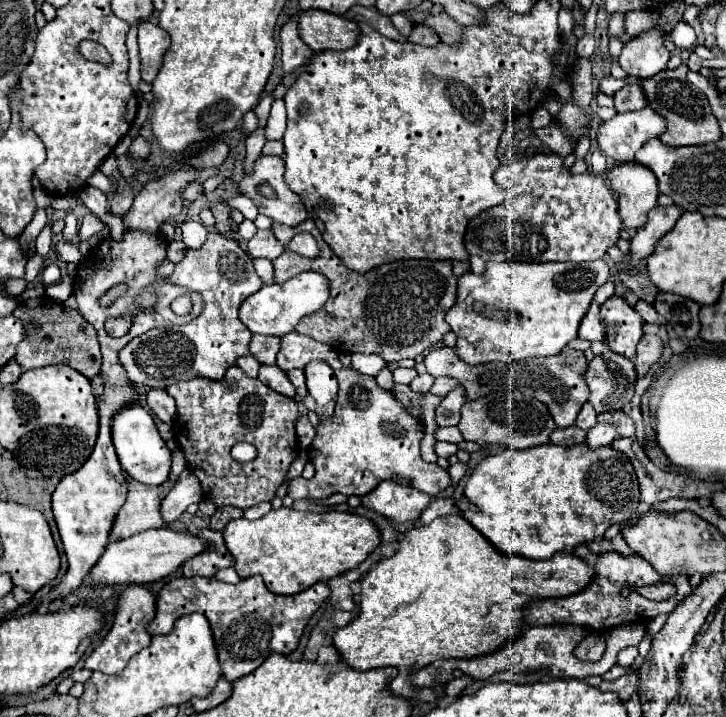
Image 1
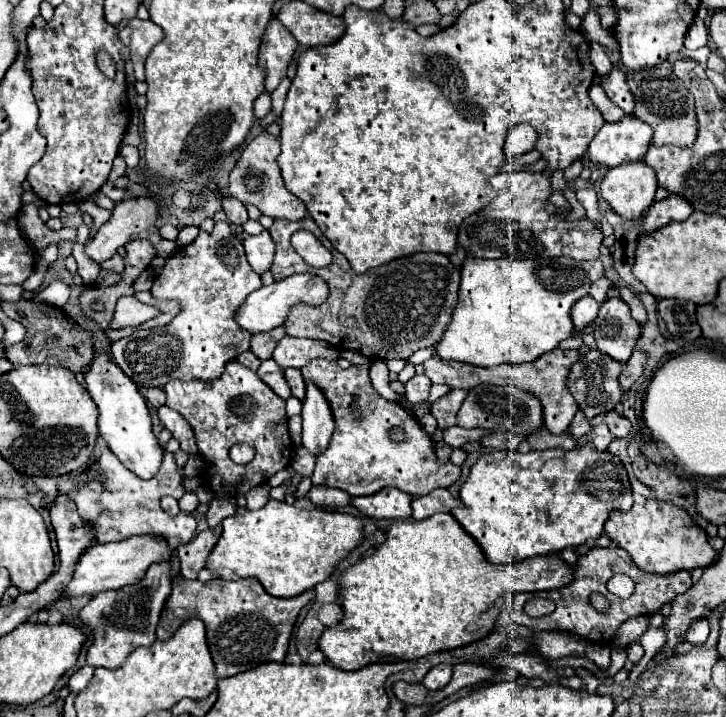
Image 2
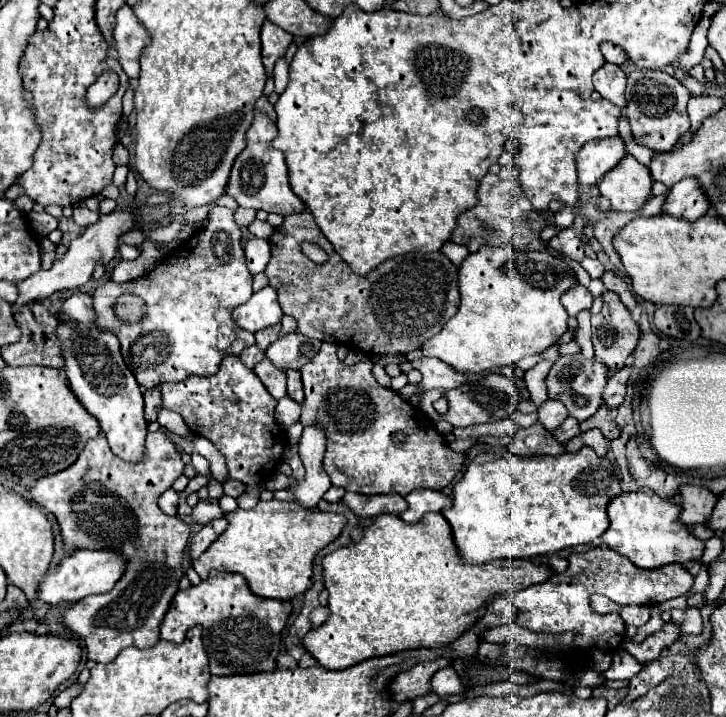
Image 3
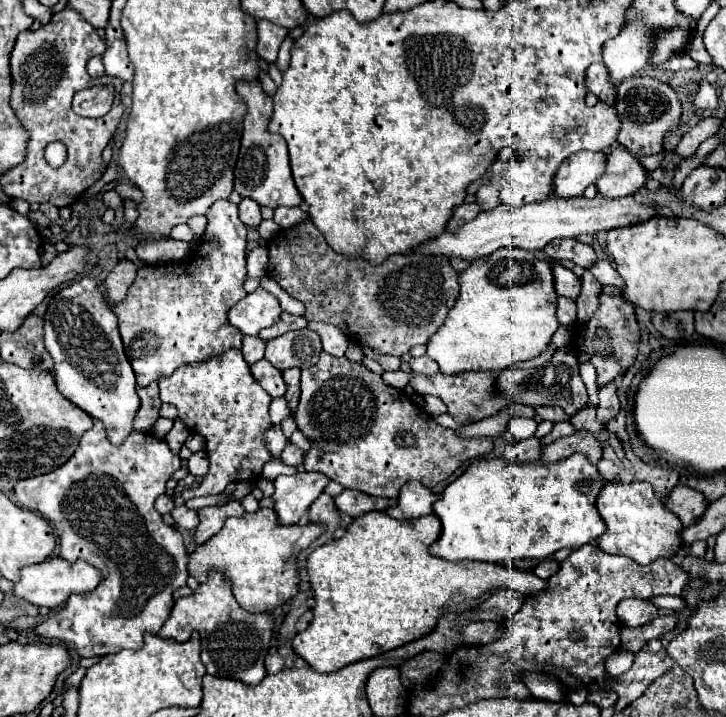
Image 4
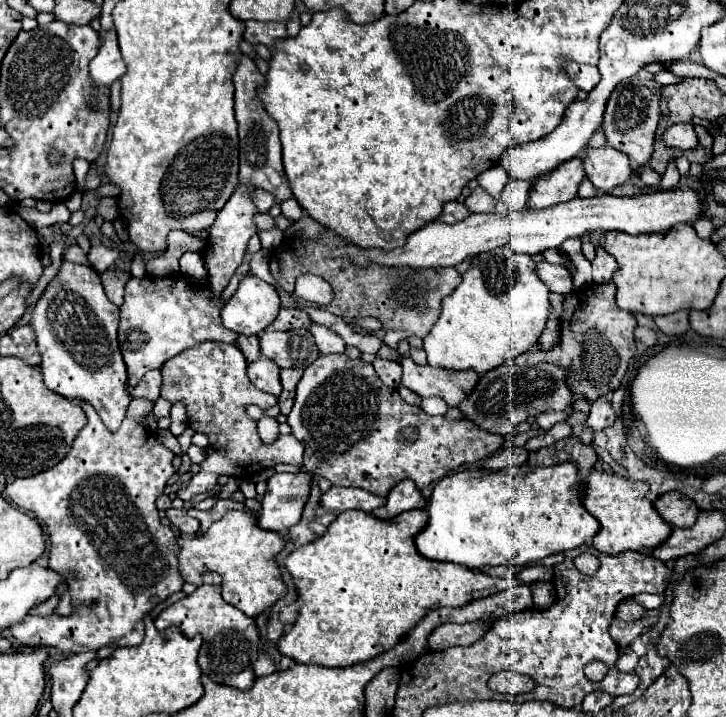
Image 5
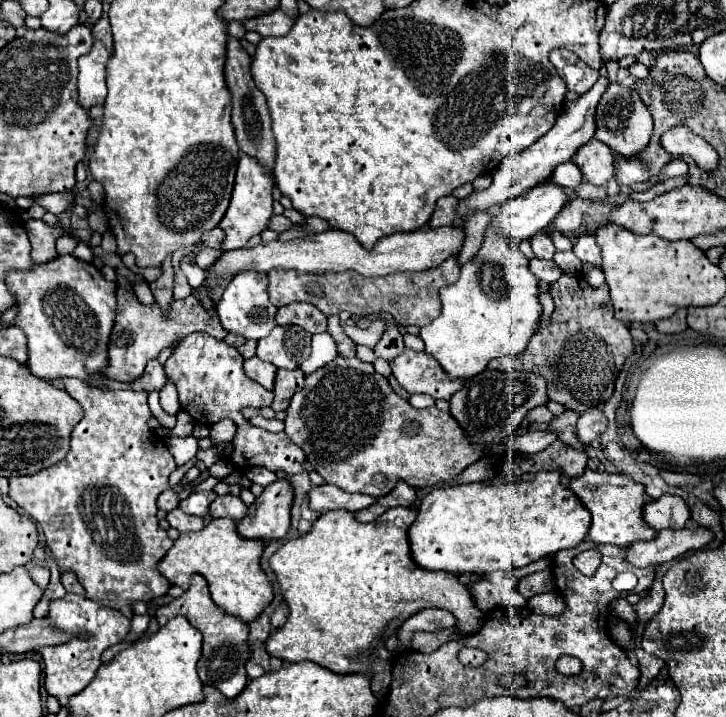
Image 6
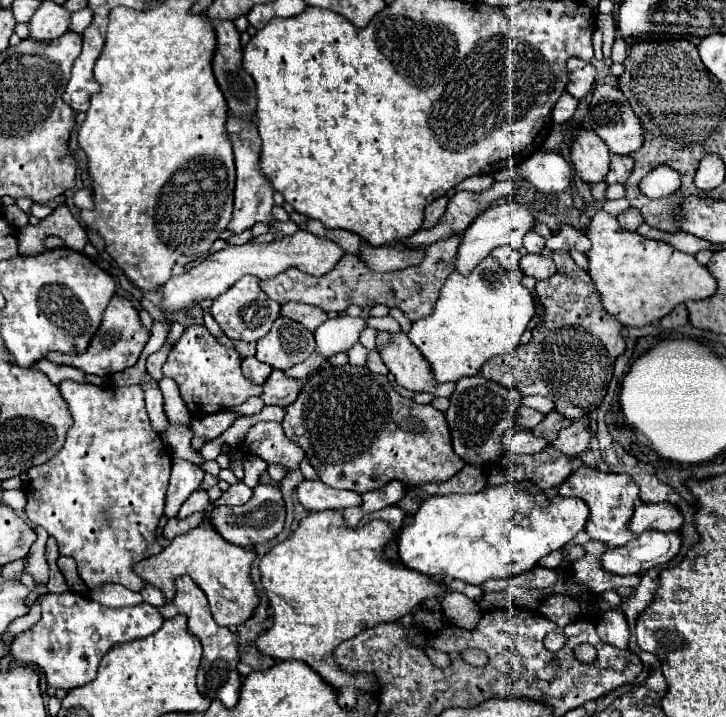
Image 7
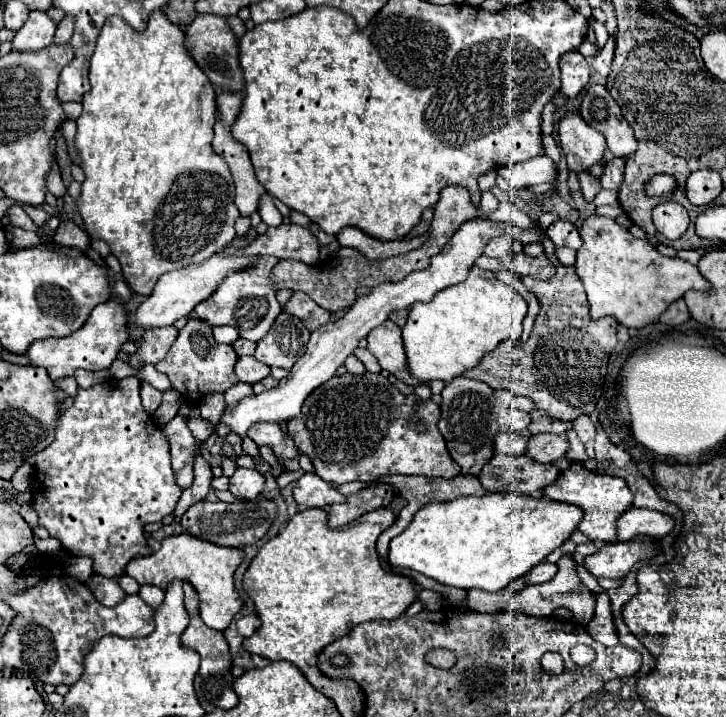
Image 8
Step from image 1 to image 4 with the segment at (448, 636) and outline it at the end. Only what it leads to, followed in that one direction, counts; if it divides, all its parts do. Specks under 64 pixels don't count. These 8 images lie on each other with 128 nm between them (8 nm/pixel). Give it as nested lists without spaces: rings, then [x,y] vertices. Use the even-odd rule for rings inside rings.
[[[366,512],[352,520],[342,538],[316,548],[306,560],[306,570],[316,602],[312,608],[314,618],[304,632],[294,636],[292,650],[318,672],[336,672],[356,660],[374,658],[392,648],[422,638],[434,628],[434,622],[442,614],[462,612],[476,604],[482,594],[488,594],[496,588],[514,588],[516,592],[530,596],[542,592],[548,586],[546,580],[532,572],[506,568],[502,564],[456,564],[450,560],[440,560],[428,554],[428,546],[436,540],[436,534],[440,534],[440,522],[436,522],[434,514],[412,520],[396,520],[386,512]]]

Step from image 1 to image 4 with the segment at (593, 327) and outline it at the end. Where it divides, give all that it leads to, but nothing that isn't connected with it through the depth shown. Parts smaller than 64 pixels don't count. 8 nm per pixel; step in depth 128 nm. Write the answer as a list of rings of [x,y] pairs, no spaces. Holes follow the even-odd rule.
[[[554,264],[552,266],[552,272],[554,272],[554,288],[556,288],[556,294],[568,296],[568,298],[576,300],[578,294],[580,294],[580,278],[572,270],[564,268],[562,264]]]

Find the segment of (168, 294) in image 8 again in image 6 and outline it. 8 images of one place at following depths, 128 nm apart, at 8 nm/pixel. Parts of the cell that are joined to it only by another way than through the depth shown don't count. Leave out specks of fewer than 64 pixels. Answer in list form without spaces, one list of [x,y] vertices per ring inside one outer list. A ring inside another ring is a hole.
[[[450,226],[440,230],[416,230],[404,234],[392,234],[382,240],[372,250],[366,250],[352,234],[340,230],[328,230],[322,234],[306,234],[288,242],[272,240],[268,244],[258,244],[254,248],[238,248],[224,252],[212,266],[206,268],[204,286],[212,290],[220,280],[230,280],[240,272],[254,270],[268,274],[276,268],[296,270],[300,274],[326,274],[326,272],[344,272],[356,270],[362,276],[388,276],[402,270],[428,270],[438,266],[448,258],[448,254],[458,254],[464,244],[464,230],[452,230]]]

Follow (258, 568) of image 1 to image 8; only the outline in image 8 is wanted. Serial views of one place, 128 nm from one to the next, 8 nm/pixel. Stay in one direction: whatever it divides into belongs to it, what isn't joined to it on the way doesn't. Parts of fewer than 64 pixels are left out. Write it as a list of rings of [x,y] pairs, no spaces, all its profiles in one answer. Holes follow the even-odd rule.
[[[180,534],[180,536],[164,538],[158,552],[130,560],[126,566],[126,574],[132,576],[140,586],[152,584],[162,590],[166,590],[172,580],[190,582],[200,598],[202,622],[222,632],[230,626],[232,618],[242,608],[242,598],[234,590],[234,572],[242,562],[242,558],[244,558],[244,552],[240,548],[220,548],[210,542],[196,540],[190,534]]]

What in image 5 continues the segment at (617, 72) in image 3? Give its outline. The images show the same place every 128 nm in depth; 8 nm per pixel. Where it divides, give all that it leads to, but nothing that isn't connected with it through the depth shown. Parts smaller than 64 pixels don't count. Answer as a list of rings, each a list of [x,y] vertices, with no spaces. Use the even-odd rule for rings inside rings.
[[[568,60],[568,62],[564,62],[564,70],[572,78],[572,82],[584,92],[590,92],[600,82],[600,72],[596,66],[578,64],[574,60]]]

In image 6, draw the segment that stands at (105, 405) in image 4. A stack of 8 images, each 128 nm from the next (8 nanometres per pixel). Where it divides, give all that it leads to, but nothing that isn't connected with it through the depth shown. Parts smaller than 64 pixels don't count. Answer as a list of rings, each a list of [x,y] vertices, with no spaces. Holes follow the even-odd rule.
[[[72,254],[56,256],[50,262],[34,264],[32,270],[8,270],[6,272],[8,292],[16,298],[18,314],[14,326],[24,330],[28,342],[28,362],[26,366],[34,376],[44,380],[60,380],[66,376],[76,376],[88,382],[88,374],[100,374],[108,358],[108,336],[116,318],[116,282],[110,282],[92,264],[78,260]]]

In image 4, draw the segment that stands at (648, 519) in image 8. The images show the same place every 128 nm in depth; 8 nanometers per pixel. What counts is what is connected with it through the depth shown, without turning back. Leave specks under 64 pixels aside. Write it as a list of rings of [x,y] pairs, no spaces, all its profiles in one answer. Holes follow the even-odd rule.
[[[676,486],[670,492],[664,506],[670,512],[674,512],[680,518],[682,526],[686,528],[686,526],[692,526],[694,522],[700,520],[700,516],[706,510],[706,500],[704,500],[704,496],[700,492],[688,488],[688,486]]]

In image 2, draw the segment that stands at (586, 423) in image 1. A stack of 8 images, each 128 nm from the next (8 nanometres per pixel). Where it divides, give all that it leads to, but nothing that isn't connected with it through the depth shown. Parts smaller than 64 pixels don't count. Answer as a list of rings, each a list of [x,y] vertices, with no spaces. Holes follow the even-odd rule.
[[[578,410],[576,412],[576,416],[574,416],[574,420],[570,422],[570,426],[568,426],[568,434],[572,434],[574,438],[580,438],[580,436],[584,436],[584,434],[590,434],[590,424],[588,424],[588,420],[584,418],[584,414]]]

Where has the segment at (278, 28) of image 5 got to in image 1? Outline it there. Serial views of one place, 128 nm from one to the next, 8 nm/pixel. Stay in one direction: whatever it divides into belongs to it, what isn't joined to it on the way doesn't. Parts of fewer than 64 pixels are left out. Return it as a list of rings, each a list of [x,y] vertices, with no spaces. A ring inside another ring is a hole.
[[[298,18],[288,20],[280,28],[280,50],[282,50],[282,72],[284,74],[294,72],[298,66],[310,60],[312,50],[306,48],[306,44],[300,40]],[[270,90],[270,92],[266,92],[266,98],[262,98],[260,100],[260,104],[256,106],[256,114],[258,114],[258,118],[260,118],[260,124],[258,126],[266,126],[266,120],[268,120],[268,112],[270,112],[270,106],[272,106],[272,98],[274,96],[274,90]]]

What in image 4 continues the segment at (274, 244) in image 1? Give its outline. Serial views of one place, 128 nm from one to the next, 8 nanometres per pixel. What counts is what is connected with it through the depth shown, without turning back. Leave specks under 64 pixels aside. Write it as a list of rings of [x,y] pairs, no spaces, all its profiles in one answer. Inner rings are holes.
[[[256,246],[250,250],[248,254],[248,276],[252,278],[262,278],[266,274],[266,266],[268,266],[268,250],[264,246]]]

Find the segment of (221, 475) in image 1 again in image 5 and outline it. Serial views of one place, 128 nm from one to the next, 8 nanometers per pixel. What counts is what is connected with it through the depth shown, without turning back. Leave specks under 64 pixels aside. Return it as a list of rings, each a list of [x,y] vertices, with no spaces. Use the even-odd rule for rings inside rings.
[[[200,342],[182,354],[176,354],[162,366],[162,396],[170,402],[182,400],[188,412],[188,426],[196,432],[212,436],[206,460],[200,464],[200,472],[192,474],[190,482],[178,490],[178,498],[192,500],[194,496],[208,492],[216,486],[220,474],[234,478],[252,478],[264,468],[272,468],[280,462],[302,468],[304,446],[292,434],[280,434],[272,444],[262,442],[256,420],[248,418],[246,406],[256,404],[270,408],[278,402],[276,396],[258,390],[246,376],[246,358],[234,346],[226,342]]]

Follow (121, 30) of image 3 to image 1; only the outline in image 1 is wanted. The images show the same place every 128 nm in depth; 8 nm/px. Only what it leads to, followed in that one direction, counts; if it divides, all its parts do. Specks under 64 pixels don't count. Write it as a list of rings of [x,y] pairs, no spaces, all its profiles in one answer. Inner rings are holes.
[[[142,22],[138,26],[138,46],[140,46],[142,80],[152,82],[156,78],[156,70],[160,68],[160,58],[170,46],[170,38],[160,26],[152,22]]]

